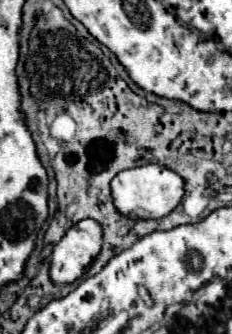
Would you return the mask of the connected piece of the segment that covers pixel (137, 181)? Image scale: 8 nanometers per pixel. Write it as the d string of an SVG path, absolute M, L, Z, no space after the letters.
M144 164L120 172L112 180L116 210L128 218L162 218L170 214L184 196L184 178L162 164Z

